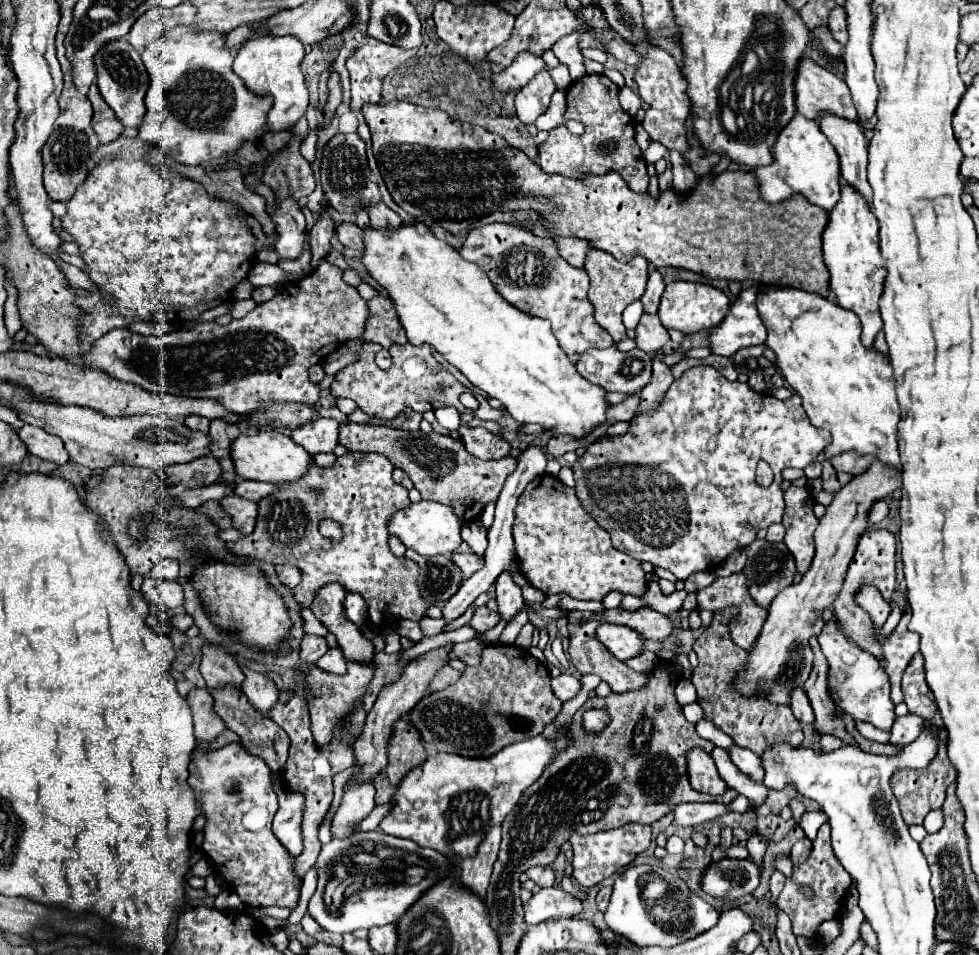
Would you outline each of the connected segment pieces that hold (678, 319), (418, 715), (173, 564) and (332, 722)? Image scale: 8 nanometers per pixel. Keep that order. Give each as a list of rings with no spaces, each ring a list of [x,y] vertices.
[[[674,281],[674,283],[668,283],[662,293],[658,317],[666,329],[676,329],[688,335],[688,333],[698,333],[704,329],[718,327],[726,317],[728,307],[730,307],[730,299],[726,297],[726,293],[722,293],[712,285]]]
[[[488,645],[482,651],[480,665],[466,667],[458,683],[430,697],[424,697],[414,707],[412,721],[420,731],[430,753],[444,751],[460,757],[490,757],[492,753],[498,753],[498,749],[504,749],[506,745],[540,735],[542,729],[556,719],[556,715],[560,713],[560,707],[562,707],[562,701],[554,697],[550,687],[550,673],[538,659],[534,659],[528,651],[520,647]]]
[[[164,557],[150,573],[156,579],[178,579],[178,561],[172,557]]]
[[[348,661],[348,671],[346,675],[334,675],[326,673],[324,669],[310,665],[302,669],[302,681],[306,683],[308,689],[308,711],[310,711],[310,725],[312,725],[312,735],[318,745],[328,745],[332,739],[332,727],[342,723],[342,719],[356,707],[356,703],[364,697],[368,683],[374,677],[374,669],[358,665],[354,661]]]

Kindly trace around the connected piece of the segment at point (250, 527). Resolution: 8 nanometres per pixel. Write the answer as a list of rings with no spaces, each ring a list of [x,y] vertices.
[[[228,495],[228,497],[222,497],[220,505],[226,511],[226,515],[232,519],[234,529],[238,529],[244,535],[250,535],[254,531],[256,513],[258,513],[256,501],[242,499],[238,495]]]

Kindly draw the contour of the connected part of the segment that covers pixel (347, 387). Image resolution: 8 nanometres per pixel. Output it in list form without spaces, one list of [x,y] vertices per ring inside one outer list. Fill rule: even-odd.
[[[362,343],[362,349],[358,353],[358,361],[346,365],[344,369],[340,369],[334,375],[334,381],[330,385],[332,395],[352,399],[352,401],[356,401],[356,405],[364,413],[368,413],[370,417],[380,417],[380,419],[394,419],[406,407],[410,407],[418,413],[426,413],[426,411],[434,411],[444,405],[454,405],[460,413],[472,413],[478,419],[498,421],[504,415],[502,409],[492,409],[488,405],[486,397],[484,399],[480,397],[482,403],[476,411],[466,409],[458,397],[460,397],[460,393],[464,393],[468,389],[460,381],[456,381],[452,373],[442,369],[442,365],[432,357],[430,345],[420,345],[420,347],[414,347],[410,343],[392,345],[390,347],[392,367],[386,371],[374,363],[374,355],[378,351],[380,351],[378,343]],[[438,391],[442,391],[442,393],[438,393]]]

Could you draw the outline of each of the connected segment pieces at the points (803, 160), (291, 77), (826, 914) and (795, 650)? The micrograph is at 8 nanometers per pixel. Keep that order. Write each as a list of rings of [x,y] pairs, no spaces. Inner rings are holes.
[[[800,113],[792,117],[792,121],[782,129],[778,141],[774,145],[774,163],[768,167],[754,169],[760,181],[760,195],[768,203],[780,203],[794,193],[802,193],[810,203],[834,209],[840,197],[840,161],[834,145],[830,145],[828,137],[818,129],[818,121],[806,119]]]
[[[262,35],[246,41],[234,59],[234,71],[244,79],[246,87],[252,93],[274,97],[274,105],[268,113],[270,131],[286,131],[294,127],[296,121],[306,113],[308,89],[304,83],[304,75],[300,71],[302,59],[304,45],[296,37],[274,37],[274,35]]]
[[[824,823],[818,829],[818,837],[812,841],[812,851],[808,855],[808,859],[800,865],[794,867],[792,877],[786,879],[786,885],[778,897],[778,907],[784,909],[794,925],[794,935],[802,935],[802,937],[810,937],[816,939],[816,929],[820,927],[820,923],[840,915],[840,909],[844,905],[844,897],[846,891],[852,883],[852,877],[846,873],[846,869],[842,869],[842,865],[838,865],[838,859],[834,857],[832,845],[830,845],[830,825]],[[810,887],[814,897],[806,899],[802,889]]]
[[[874,461],[866,473],[856,475],[834,495],[834,501],[826,507],[826,515],[820,519],[820,525],[814,533],[816,555],[812,567],[808,573],[804,573],[798,585],[790,585],[782,589],[778,597],[774,597],[762,633],[754,649],[748,653],[746,671],[736,677],[734,685],[740,693],[748,695],[760,689],[768,691],[768,701],[788,705],[790,691],[806,683],[812,669],[812,651],[808,641],[822,631],[822,611],[834,603],[834,597],[838,597],[842,589],[848,565],[854,557],[854,549],[858,547],[858,537],[862,537],[862,533],[868,529],[870,507],[876,501],[890,497],[900,487],[900,469],[882,465],[882,461]]]

